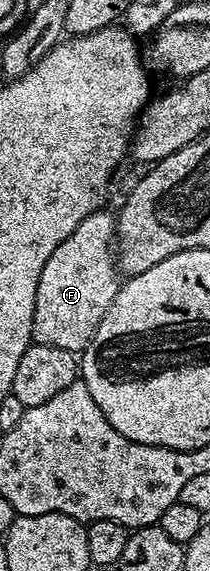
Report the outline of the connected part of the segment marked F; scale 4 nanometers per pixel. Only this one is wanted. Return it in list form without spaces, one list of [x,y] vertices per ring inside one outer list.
[[[107,209],[95,211],[45,261],[41,281],[37,281],[37,305],[33,309],[31,338],[41,345],[82,349],[88,347],[121,286],[117,266],[117,219]]]

